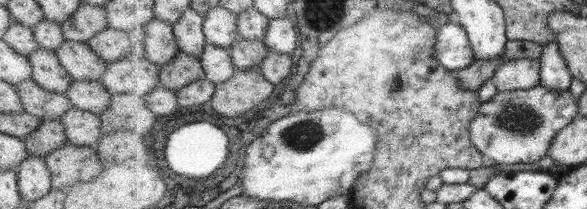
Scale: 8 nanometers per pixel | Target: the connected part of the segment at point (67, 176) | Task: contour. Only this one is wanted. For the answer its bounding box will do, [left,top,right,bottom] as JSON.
[43,143,105,190]

